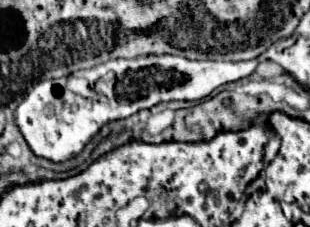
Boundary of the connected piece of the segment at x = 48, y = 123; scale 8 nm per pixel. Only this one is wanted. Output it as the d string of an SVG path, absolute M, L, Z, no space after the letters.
M284 39L276 41L270 49L266 49L260 57L252 61L190 61L184 57L162 55L162 57L138 57L138 59L112 59L98 67L78 71L74 77L86 79L90 93L84 97L68 89L66 79L40 80L30 85L24 101L16 109L16 123L28 141L30 149L38 157L46 157L50 161L66 161L78 155L84 145L94 137L100 127L112 119L122 119L138 109L150 109L162 101L186 99L200 101L208 97L216 87L248 77L256 65L264 59L274 63L288 63L288 47L292 47L292 39L288 43Z

